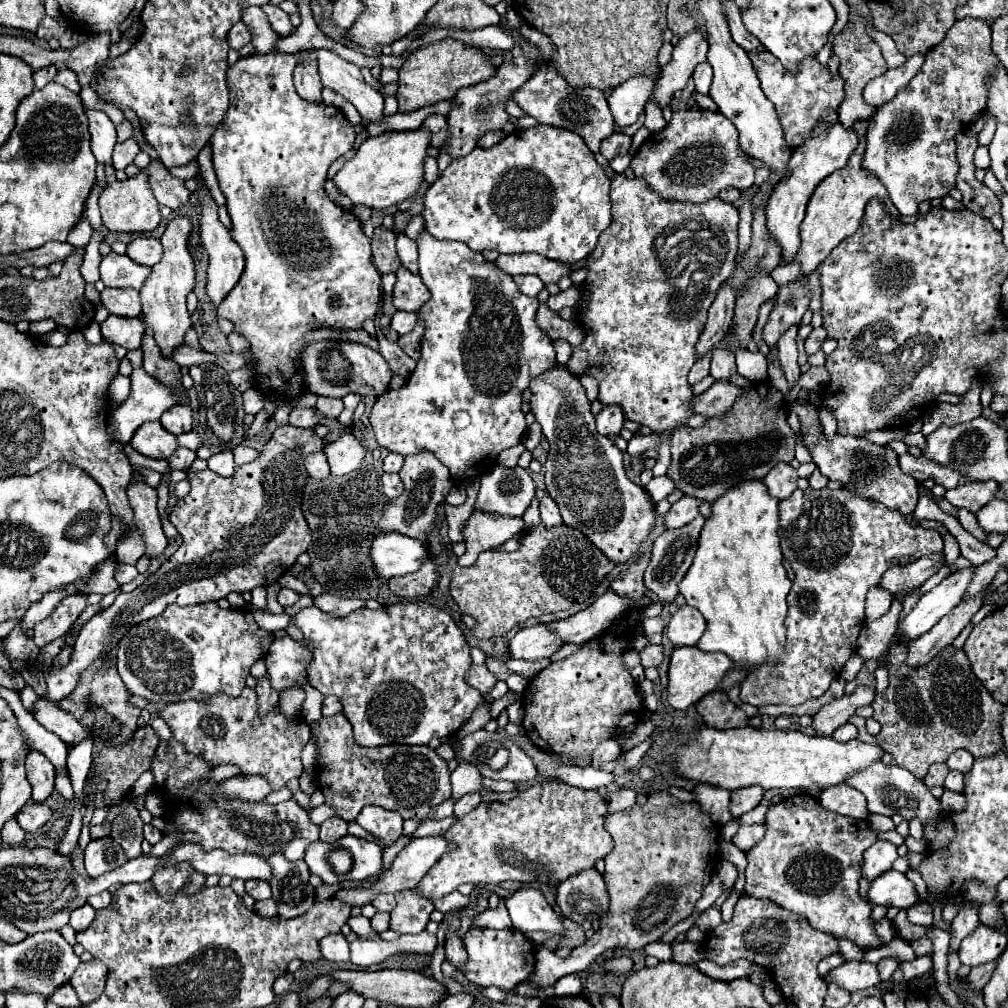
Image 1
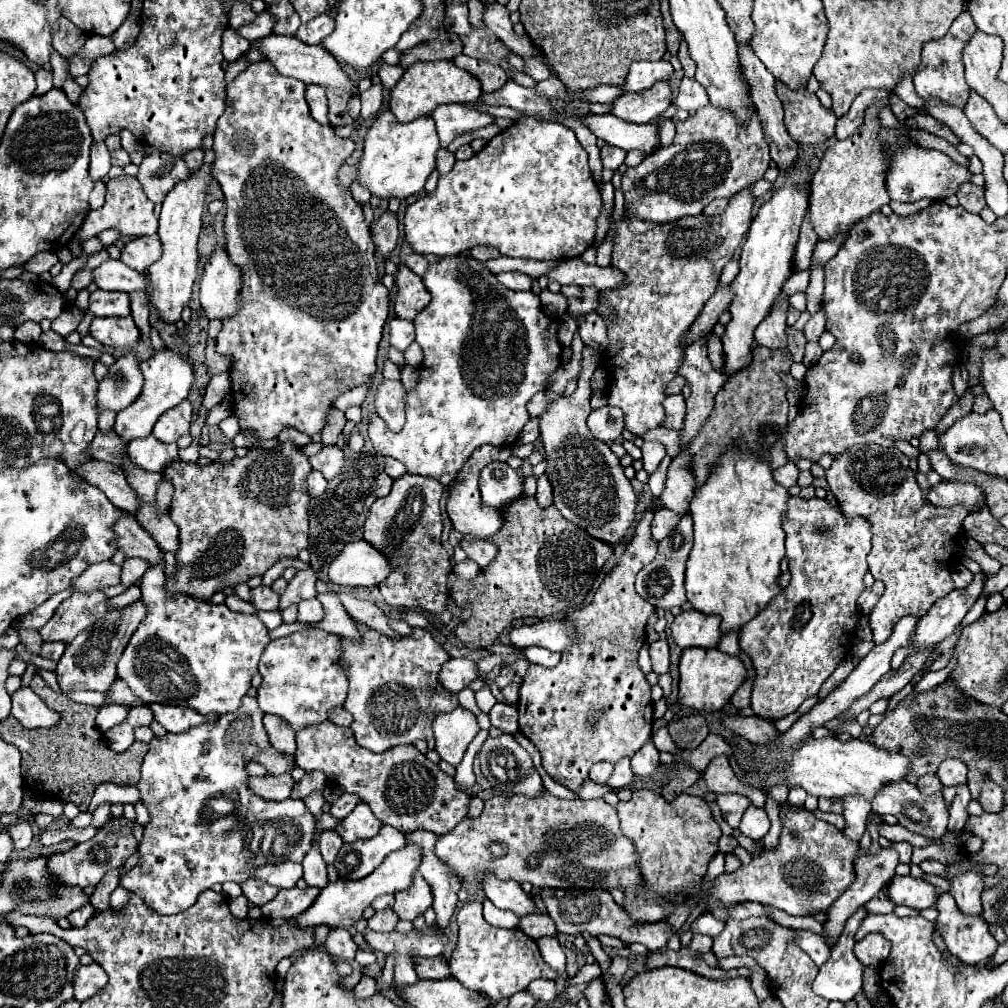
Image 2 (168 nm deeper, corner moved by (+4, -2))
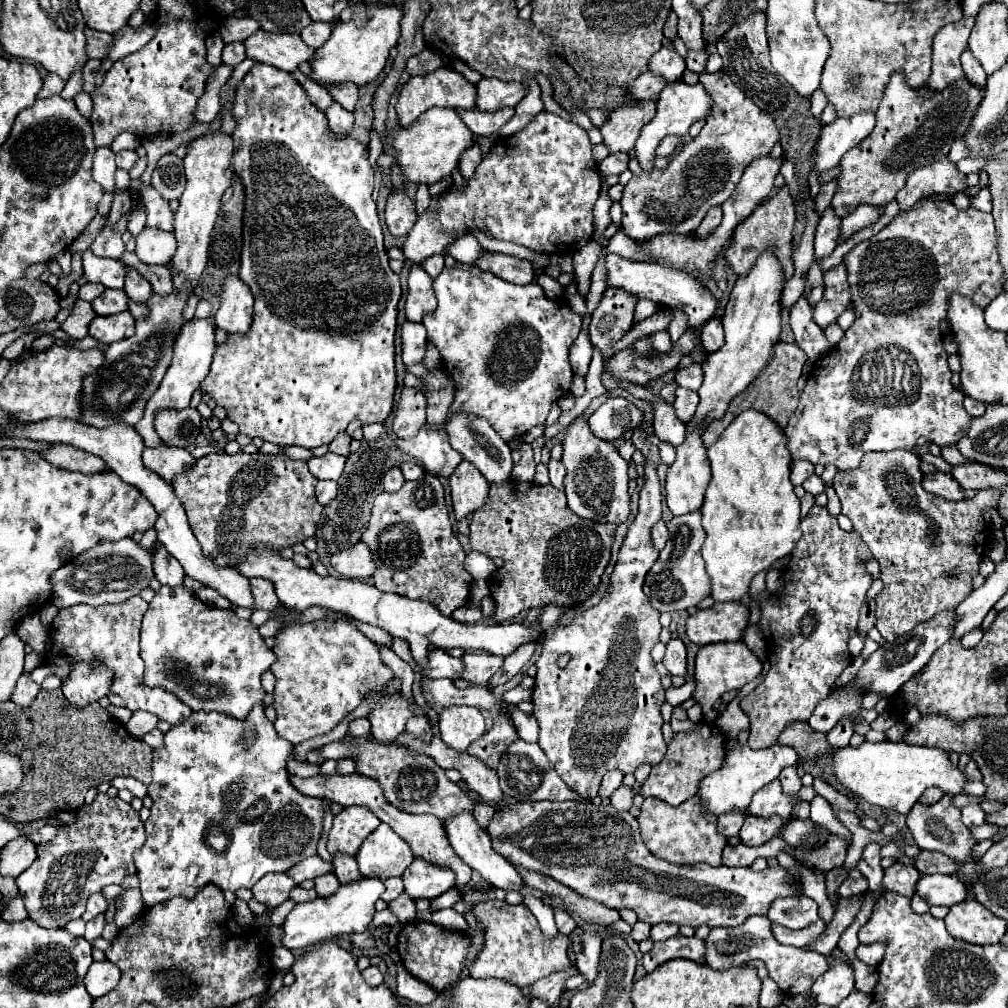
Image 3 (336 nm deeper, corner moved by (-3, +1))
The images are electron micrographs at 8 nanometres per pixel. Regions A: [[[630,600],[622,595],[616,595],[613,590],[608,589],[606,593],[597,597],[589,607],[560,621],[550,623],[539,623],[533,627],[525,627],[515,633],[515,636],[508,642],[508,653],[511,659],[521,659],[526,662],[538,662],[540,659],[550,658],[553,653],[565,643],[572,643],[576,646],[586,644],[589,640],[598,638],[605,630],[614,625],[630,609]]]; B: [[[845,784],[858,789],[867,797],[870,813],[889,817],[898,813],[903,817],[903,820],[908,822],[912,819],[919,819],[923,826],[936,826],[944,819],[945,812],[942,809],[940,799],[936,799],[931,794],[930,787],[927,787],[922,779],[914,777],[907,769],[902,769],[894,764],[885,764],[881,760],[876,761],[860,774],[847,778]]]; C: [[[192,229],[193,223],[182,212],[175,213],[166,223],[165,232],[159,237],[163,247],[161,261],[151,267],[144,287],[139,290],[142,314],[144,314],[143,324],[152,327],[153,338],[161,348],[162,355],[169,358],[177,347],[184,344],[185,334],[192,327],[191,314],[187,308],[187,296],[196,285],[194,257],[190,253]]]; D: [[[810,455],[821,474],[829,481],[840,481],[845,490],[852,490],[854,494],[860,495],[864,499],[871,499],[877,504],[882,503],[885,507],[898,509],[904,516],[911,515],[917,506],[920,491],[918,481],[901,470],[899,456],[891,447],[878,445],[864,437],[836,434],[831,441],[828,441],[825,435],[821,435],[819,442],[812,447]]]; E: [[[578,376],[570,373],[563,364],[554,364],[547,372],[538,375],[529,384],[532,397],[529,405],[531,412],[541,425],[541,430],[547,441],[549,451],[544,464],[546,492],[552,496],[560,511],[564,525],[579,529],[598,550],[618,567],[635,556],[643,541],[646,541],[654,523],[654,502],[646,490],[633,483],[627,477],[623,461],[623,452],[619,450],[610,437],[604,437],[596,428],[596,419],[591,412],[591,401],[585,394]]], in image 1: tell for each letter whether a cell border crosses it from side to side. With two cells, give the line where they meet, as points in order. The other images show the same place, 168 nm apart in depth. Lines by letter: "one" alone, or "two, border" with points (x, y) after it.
A: two, border (546, 624), (545, 626), (564, 643)
B: one
C: one
D: one
E: one

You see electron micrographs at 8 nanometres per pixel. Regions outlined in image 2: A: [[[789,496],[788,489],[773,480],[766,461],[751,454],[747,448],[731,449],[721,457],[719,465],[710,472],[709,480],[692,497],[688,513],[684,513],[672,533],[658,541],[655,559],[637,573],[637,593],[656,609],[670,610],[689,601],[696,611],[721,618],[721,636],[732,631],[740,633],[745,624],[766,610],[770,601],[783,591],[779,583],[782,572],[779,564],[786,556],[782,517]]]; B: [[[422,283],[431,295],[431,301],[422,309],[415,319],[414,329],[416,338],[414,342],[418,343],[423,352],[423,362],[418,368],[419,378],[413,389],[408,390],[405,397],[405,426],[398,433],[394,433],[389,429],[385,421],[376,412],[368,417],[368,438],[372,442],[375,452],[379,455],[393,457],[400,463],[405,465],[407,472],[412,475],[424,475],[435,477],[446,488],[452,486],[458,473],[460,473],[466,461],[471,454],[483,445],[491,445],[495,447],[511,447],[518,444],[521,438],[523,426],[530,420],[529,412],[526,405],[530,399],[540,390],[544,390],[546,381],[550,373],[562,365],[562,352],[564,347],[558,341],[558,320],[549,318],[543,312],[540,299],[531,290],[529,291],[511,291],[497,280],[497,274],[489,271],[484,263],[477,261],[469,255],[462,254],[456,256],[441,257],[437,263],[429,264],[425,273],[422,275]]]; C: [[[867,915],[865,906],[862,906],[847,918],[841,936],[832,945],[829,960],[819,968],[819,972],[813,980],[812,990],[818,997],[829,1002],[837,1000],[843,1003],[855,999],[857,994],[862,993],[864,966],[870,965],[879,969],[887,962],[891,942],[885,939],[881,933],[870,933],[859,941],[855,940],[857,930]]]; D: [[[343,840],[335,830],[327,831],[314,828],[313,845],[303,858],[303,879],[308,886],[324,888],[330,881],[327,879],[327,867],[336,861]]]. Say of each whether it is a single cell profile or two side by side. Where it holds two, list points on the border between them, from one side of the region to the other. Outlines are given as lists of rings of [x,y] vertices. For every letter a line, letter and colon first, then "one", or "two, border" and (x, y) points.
A: two, border (689, 511), (693, 524), (693, 544), (686, 558), (683, 574), (683, 585), (687, 600)
B: one
C: two, border (856, 941), (853, 944), (853, 954), (864, 965)
D: two, border (322, 830), (317, 840), (317, 847), (322, 860), (327, 865)

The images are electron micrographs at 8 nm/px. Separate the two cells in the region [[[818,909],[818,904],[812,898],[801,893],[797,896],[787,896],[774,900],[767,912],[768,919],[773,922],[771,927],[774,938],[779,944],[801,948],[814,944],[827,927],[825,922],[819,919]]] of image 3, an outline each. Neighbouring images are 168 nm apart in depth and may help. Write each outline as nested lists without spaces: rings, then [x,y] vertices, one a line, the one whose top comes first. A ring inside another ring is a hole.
[[[800,893],[797,896],[774,900],[767,915],[771,922],[785,926],[785,928],[804,929],[817,922],[818,909],[818,904],[812,898]]]
[[[817,919],[817,922],[804,929],[785,928],[778,923],[771,924],[771,927],[772,934],[779,944],[803,948],[803,946],[814,944],[823,934],[827,925],[822,919]]]

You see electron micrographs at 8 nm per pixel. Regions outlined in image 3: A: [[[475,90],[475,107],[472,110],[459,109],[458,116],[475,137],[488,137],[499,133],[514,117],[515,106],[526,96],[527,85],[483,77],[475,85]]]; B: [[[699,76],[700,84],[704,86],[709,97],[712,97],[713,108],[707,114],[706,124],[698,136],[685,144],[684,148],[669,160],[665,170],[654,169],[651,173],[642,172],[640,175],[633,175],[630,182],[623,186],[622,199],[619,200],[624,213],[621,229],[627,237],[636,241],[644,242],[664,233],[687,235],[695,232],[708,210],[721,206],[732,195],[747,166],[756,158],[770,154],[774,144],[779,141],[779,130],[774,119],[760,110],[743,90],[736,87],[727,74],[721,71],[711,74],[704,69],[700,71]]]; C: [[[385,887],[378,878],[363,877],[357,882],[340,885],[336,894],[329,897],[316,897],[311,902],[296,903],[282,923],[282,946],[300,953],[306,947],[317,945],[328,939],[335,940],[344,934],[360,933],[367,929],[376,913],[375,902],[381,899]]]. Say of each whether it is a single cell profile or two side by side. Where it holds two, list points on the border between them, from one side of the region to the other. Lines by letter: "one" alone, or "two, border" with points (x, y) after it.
A: two, border (475, 106), (477, 109), (489, 112), (495, 112), (507, 106), (514, 107)
B: one
C: one

